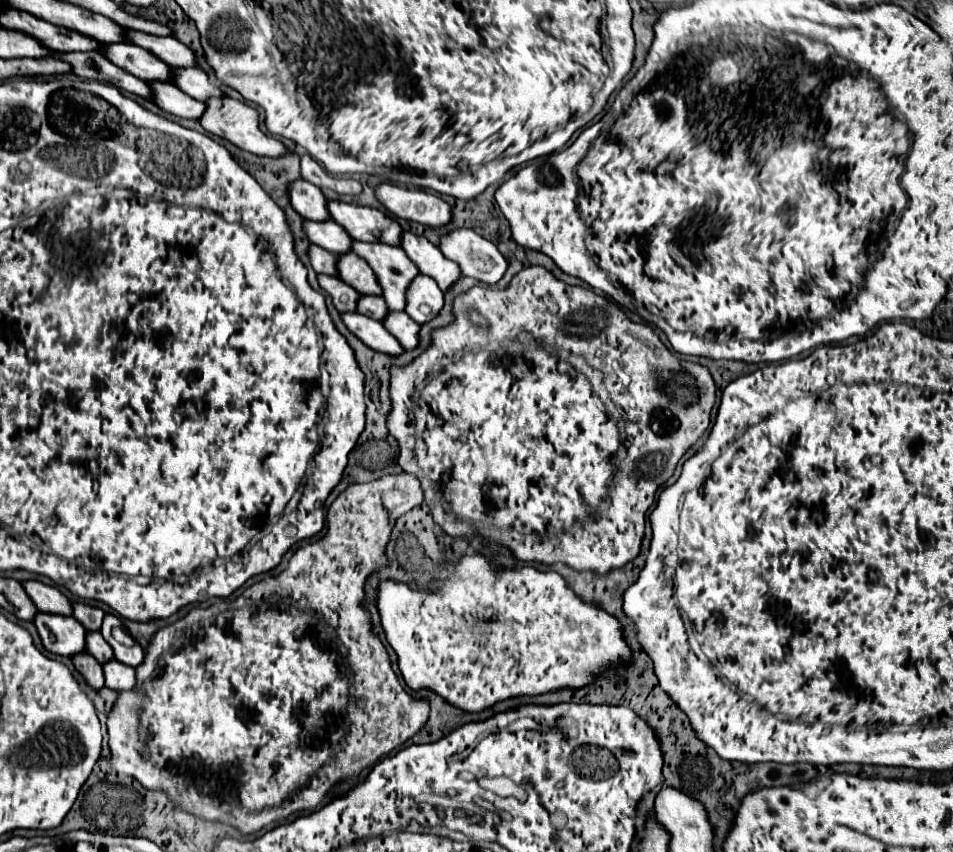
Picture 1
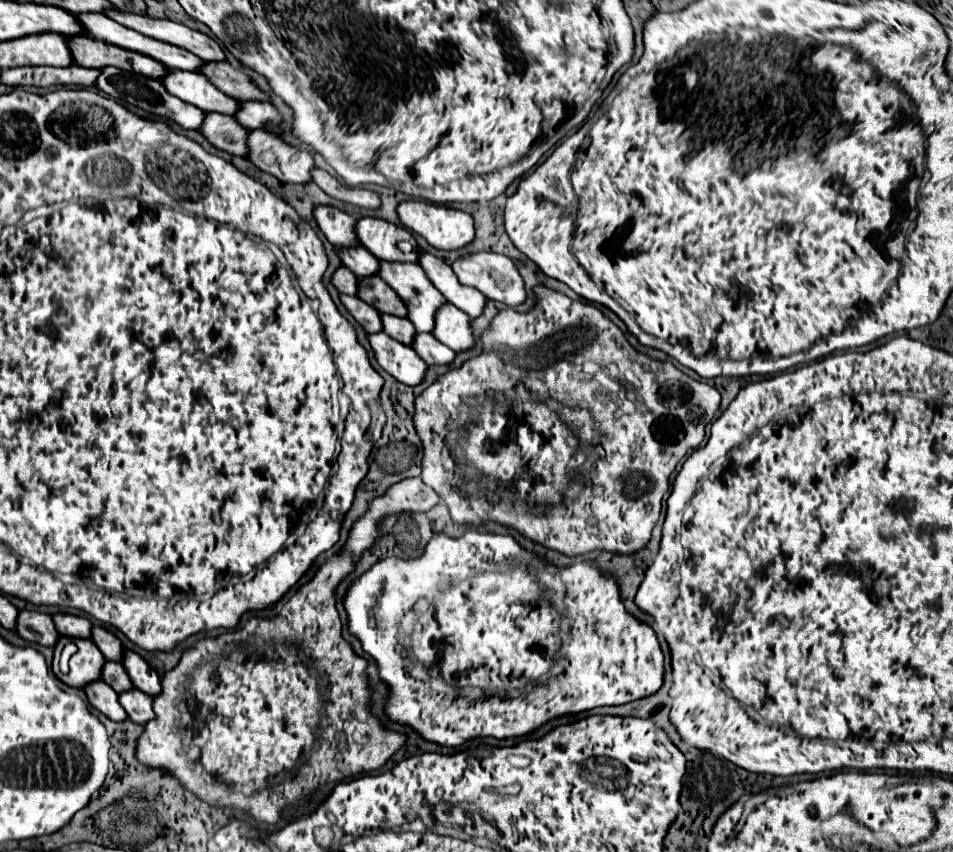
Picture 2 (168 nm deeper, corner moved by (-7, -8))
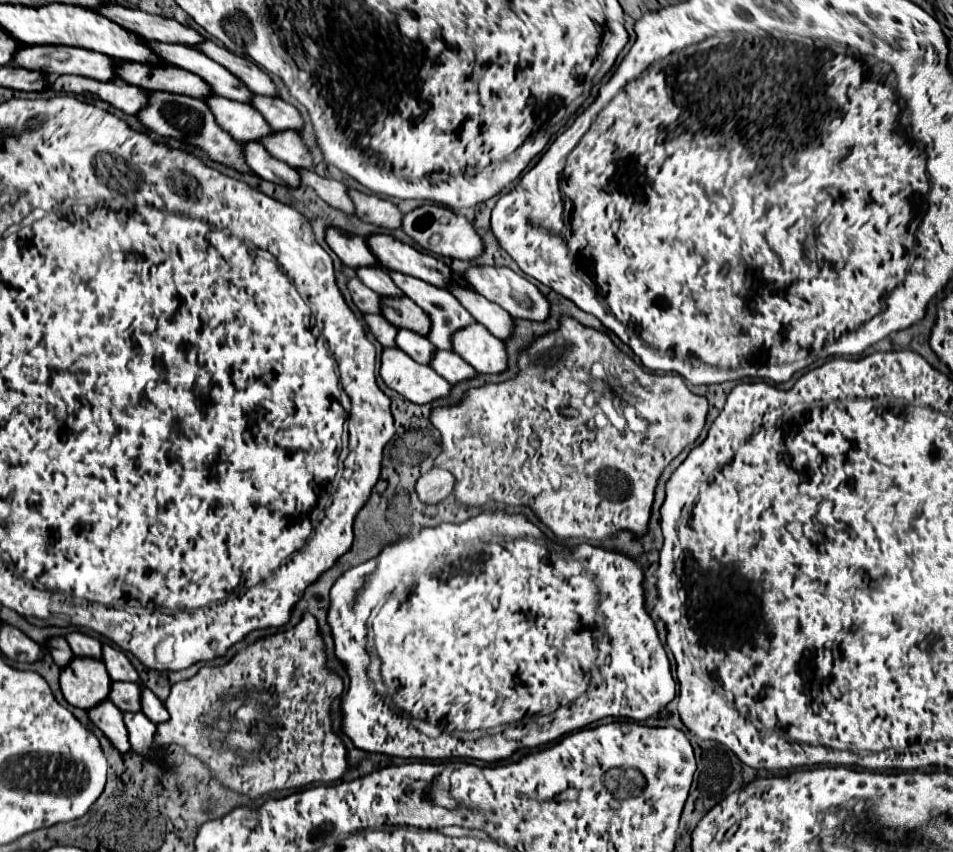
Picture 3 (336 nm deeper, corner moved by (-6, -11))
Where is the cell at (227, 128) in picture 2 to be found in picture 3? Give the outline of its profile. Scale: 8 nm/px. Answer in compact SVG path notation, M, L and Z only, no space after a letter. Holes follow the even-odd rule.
M245 142L243 144L243 158L245 164L261 178L287 184L287 186L299 186L299 174L295 168L283 164L281 160L275 160L259 142Z

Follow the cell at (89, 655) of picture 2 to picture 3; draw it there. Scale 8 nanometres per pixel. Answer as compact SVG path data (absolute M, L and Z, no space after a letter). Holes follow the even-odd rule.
M75 656L69 666L65 674L59 676L61 692L69 704L87 710L107 698L111 678L101 660Z

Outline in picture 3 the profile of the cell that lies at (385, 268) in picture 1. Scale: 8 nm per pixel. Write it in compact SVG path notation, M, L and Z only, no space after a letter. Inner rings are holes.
M389 272L391 280L395 282L395 286L407 296L411 298L419 308L423 308L427 312L427 316L431 318L431 330L427 334L429 342L435 344L437 348L443 348L443 350L451 350L451 334L467 324L473 324L473 316L449 294L449 290L445 288L439 288L439 286L433 286L433 284L427 284L419 278L413 278L413 276L407 276L403 272Z

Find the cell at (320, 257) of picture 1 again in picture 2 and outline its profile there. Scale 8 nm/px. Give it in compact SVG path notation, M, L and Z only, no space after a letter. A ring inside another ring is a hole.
M340 267L340 269L334 273L332 283L334 283L334 287L336 287L340 293L344 293L344 295L356 295L358 277L356 277L350 269Z

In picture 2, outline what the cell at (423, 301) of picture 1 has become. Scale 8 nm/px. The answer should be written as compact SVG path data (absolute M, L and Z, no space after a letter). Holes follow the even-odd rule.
M452 303L444 305L436 313L436 327L432 331L436 339L440 339L444 345L452 347L456 353L472 349L474 347L474 329L472 329L472 319L454 307Z

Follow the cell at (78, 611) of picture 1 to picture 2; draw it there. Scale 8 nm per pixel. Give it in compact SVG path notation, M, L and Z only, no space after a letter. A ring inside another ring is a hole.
M94 627L92 629L92 641L102 651L102 655L106 657L106 661L122 663L122 659L124 659L124 647L122 647L122 643L118 641L118 637L114 633L106 631L104 627Z

